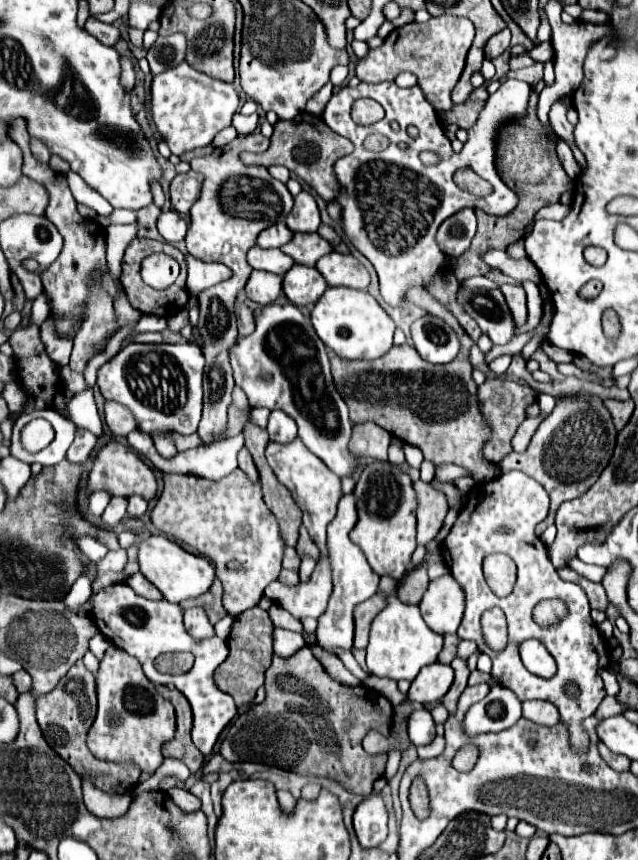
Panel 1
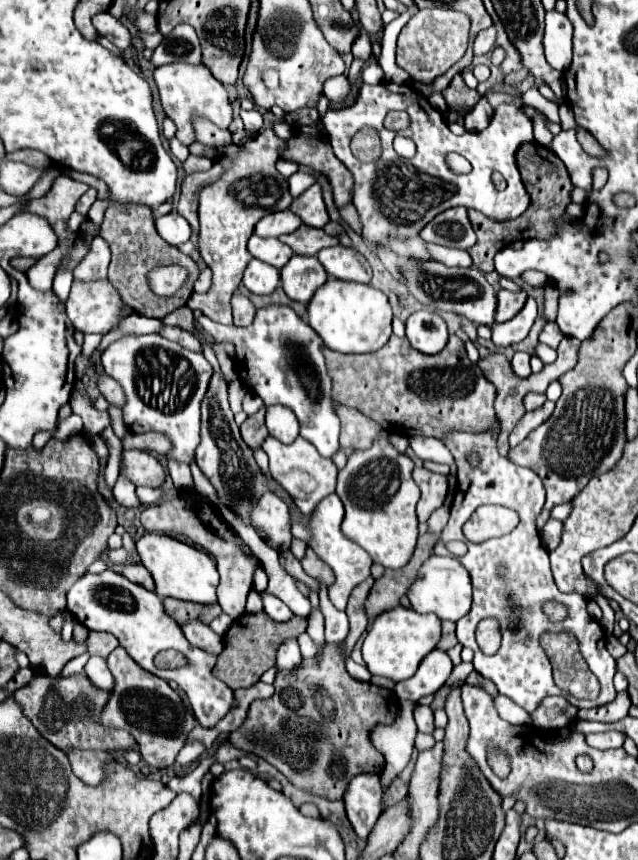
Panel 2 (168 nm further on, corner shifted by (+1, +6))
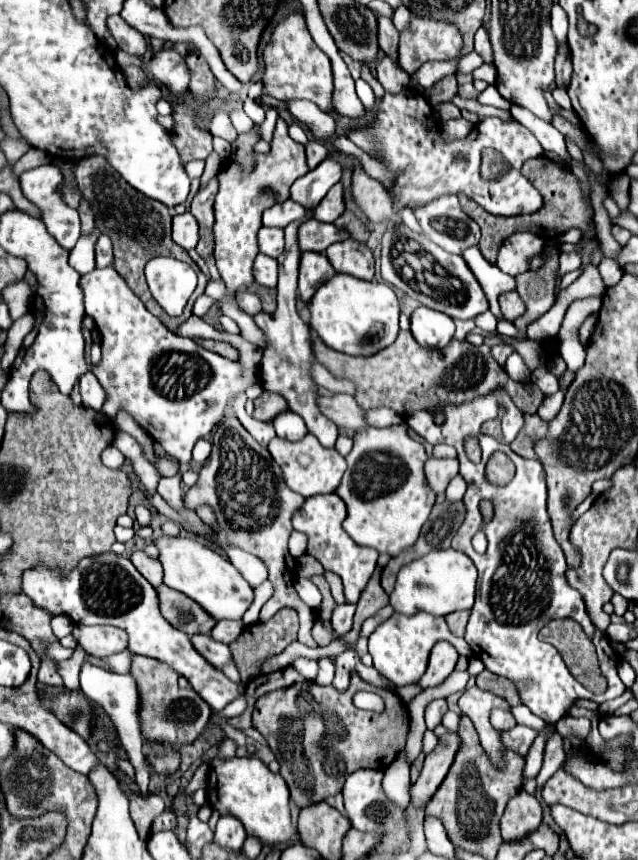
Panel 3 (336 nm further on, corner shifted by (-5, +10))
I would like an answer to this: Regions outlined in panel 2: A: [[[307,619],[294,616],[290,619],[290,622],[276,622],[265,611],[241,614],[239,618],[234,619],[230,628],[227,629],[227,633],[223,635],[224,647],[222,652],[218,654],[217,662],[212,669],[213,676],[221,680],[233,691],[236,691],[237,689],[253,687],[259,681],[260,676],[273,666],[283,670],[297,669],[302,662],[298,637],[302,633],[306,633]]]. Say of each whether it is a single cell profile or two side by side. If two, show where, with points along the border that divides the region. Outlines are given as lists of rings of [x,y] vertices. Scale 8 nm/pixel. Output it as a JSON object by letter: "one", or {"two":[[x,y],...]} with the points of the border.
{"A":{"two":[[297,637],[289,636],[278,647],[275,653],[276,665]]}}

